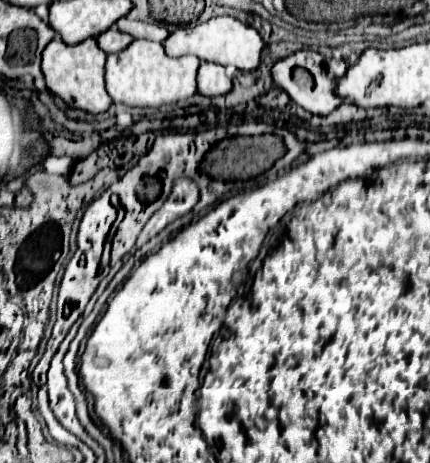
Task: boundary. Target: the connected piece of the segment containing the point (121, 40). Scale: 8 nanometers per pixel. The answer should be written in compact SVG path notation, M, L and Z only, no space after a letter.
M114 25L108 31L104 31L102 35L98 35L96 41L98 41L98 47L102 51L106 51L106 53L118 53L118 51L126 49L128 43L132 43L132 37L126 35L126 33L122 33L122 31L118 31L118 27Z

